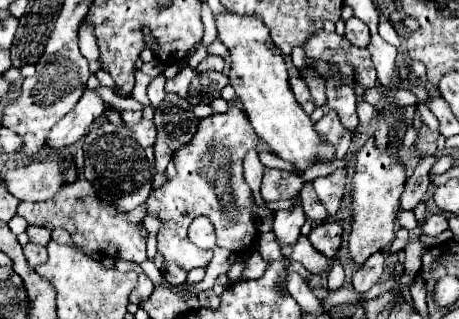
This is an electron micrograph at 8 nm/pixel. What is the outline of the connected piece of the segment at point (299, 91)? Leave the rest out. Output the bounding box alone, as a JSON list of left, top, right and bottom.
[290,76,316,114]

